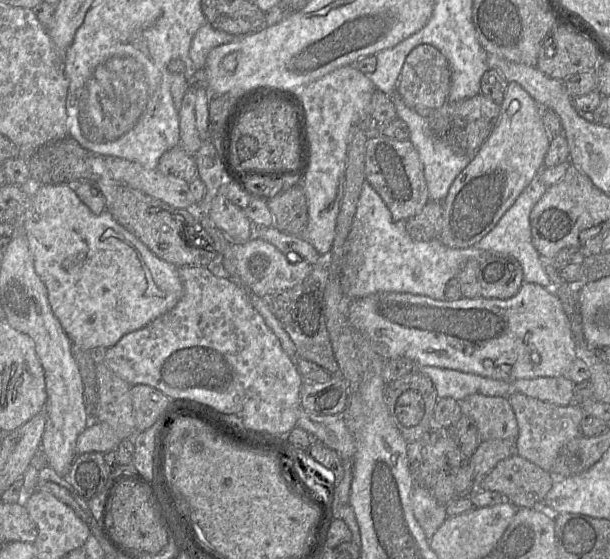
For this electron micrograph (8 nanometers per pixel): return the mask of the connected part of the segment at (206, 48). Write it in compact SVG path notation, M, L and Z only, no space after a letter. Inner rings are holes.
M206 22L198 29L191 42L188 56L191 69L203 69L207 55L213 48L230 43L236 38L236 35L217 30Z

